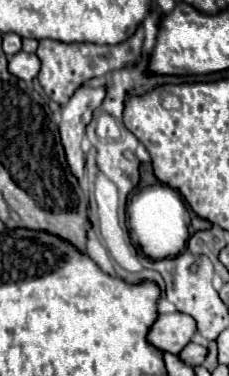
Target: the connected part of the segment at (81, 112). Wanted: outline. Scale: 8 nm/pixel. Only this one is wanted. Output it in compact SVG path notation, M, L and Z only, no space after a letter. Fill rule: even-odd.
M83 83L73 93L69 103L61 107L59 133L61 133L61 141L63 141L71 171L79 179L83 177L83 169L85 169L85 155L81 151L81 139L85 137L85 127L89 125L93 111L103 103L105 95L107 95L107 83L99 87L91 87Z

